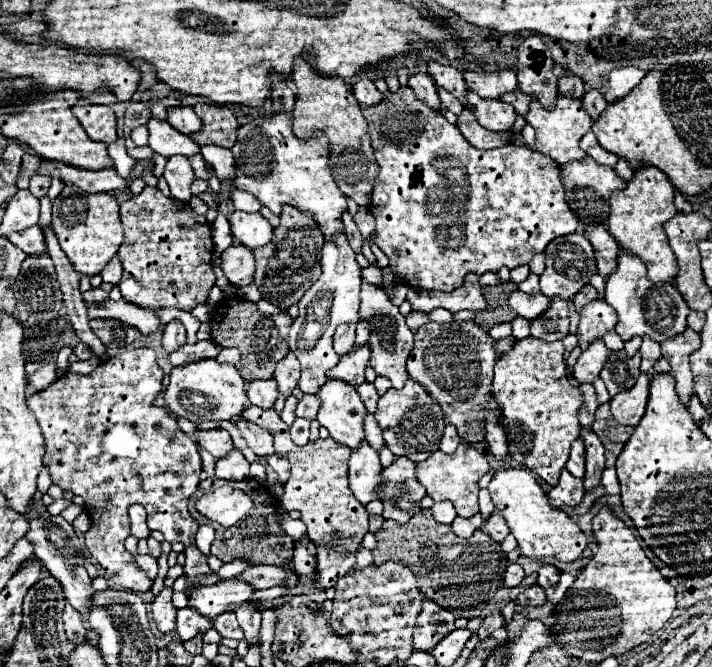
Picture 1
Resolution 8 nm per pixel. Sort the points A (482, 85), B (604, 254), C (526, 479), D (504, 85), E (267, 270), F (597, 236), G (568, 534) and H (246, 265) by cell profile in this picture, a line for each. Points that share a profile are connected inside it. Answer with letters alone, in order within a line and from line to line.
A D
B F
C G
E
H

